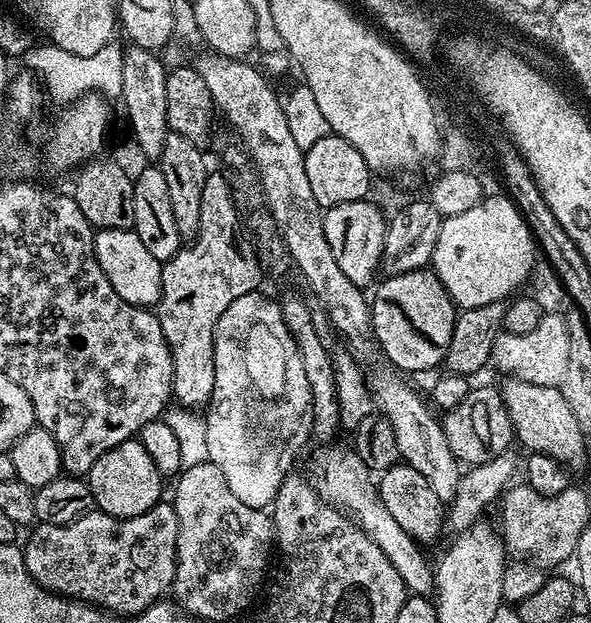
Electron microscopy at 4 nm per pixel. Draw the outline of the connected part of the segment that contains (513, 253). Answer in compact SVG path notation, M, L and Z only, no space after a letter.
M500 193L488 194L465 213L444 218L430 266L441 285L445 285L456 308L468 311L481 305L503 303L514 296L514 291L530 280L536 262L535 236L531 234L521 212L515 208L515 202Z

